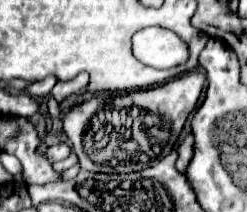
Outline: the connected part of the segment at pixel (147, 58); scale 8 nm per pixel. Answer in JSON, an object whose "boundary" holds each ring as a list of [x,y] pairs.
{"boundary":[[[160,26],[140,30],[134,38],[134,56],[144,64],[156,68],[170,68],[172,64],[172,32]]]}

